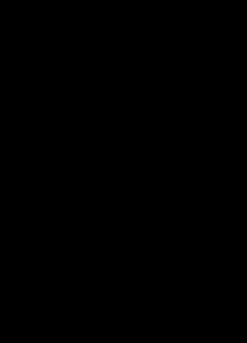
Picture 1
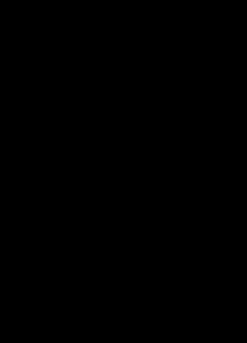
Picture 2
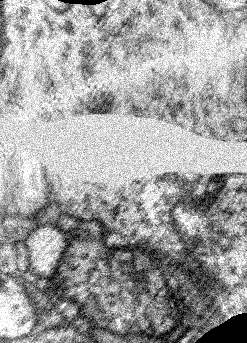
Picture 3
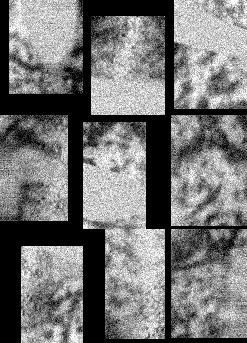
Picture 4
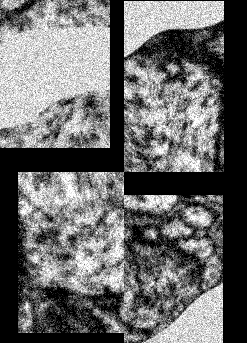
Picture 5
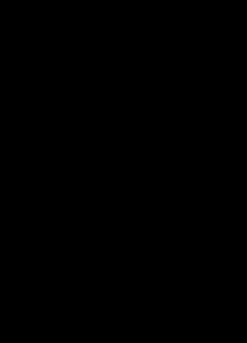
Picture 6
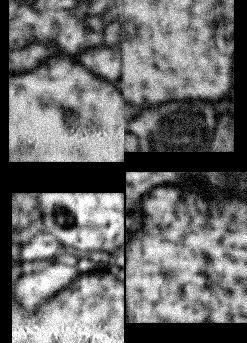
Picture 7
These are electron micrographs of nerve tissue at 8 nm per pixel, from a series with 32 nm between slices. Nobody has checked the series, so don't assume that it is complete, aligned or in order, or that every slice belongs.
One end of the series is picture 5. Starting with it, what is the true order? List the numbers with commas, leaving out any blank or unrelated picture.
5, 7, 3, 4

